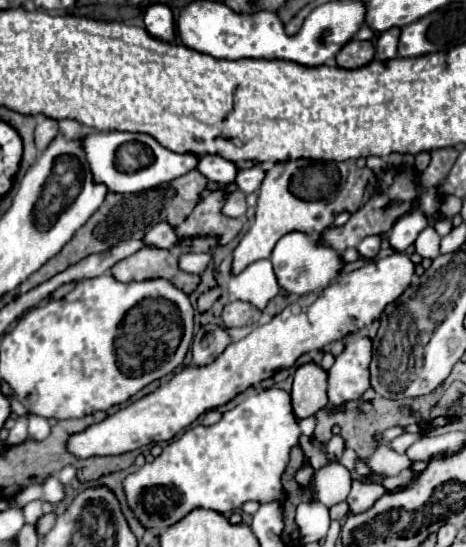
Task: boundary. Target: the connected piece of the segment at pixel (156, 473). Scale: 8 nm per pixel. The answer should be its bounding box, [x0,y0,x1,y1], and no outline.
[122,389,316,529]

